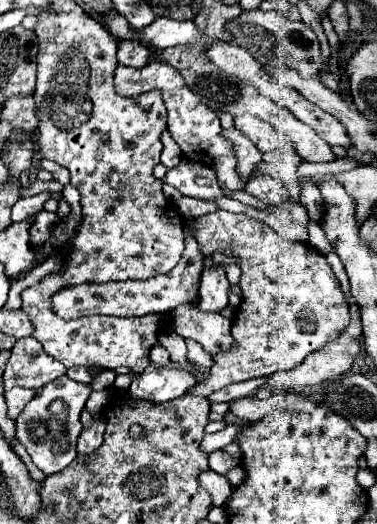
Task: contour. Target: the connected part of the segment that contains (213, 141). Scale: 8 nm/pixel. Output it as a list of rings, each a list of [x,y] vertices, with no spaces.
[[[149,62],[145,68],[117,66],[113,84],[115,84],[115,92],[119,96],[127,96],[127,98],[145,94],[149,90],[159,90],[163,94],[163,102],[167,108],[167,130],[171,132],[177,146],[181,148],[183,156],[189,160],[203,162],[209,168],[213,168],[217,174],[219,186],[223,190],[233,190],[233,192],[243,190],[243,186],[247,184],[247,178],[243,178],[237,172],[237,156],[235,156],[233,144],[219,134],[221,126],[219,126],[217,114],[213,114],[213,110],[209,110],[207,106],[201,106],[201,102],[197,102],[197,96],[185,86],[181,74],[177,74],[177,70],[173,70],[173,66],[169,66],[165,62]]]

